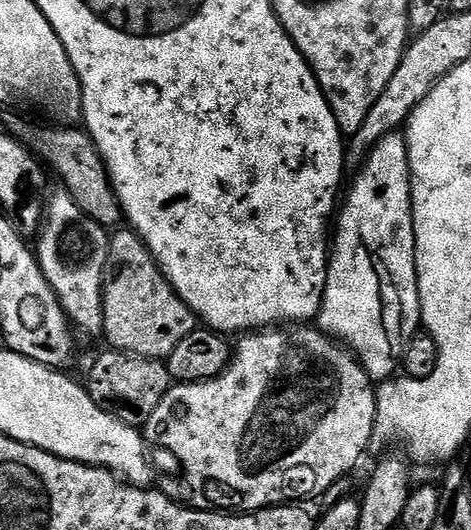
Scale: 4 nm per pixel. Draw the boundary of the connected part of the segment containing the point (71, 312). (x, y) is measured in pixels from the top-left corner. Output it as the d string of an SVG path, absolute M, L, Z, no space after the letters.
M62 189L56 191L56 195L52 199L50 196L46 200L43 226L37 236L37 242L39 242L39 247L37 243L37 256L41 273L45 275L45 281L49 283L53 293L59 299L59 303L63 306L63 311L70 319L72 328L80 336L83 334L99 337L103 334L103 278L111 248L111 235L108 228L93 221L85 213L81 213L81 209L77 209L73 197L66 191Z

